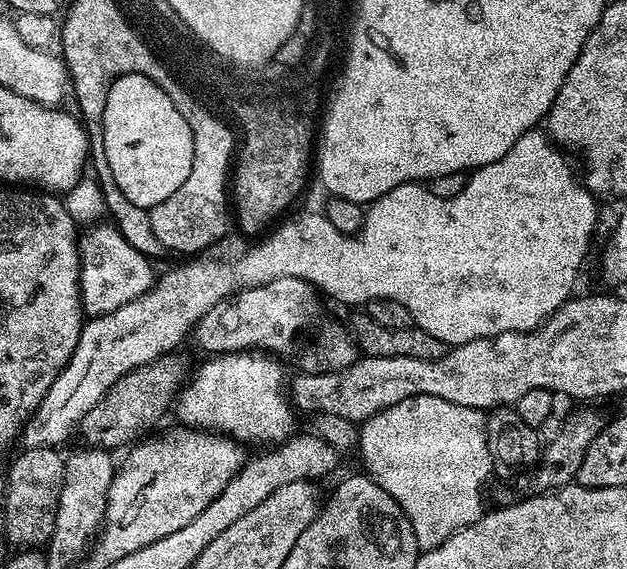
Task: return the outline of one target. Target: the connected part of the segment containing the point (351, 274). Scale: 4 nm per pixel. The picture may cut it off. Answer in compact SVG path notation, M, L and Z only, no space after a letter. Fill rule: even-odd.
M543 129L528 130L520 137L518 144L514 144L514 148L510 148L510 152L506 152L506 156L502 156L502 160L498 160L494 164L481 166L479 170L471 171L466 188L462 188L462 192L458 192L458 196L453 198L434 196L434 192L430 192L427 185L407 182L390 192L386 192L367 207L364 216L364 228L355 236L338 232L338 228L334 228L334 224L330 224L330 220L325 218L323 213L300 214L297 218L290 219L289 222L281 221L275 229L265 233L257 241L261 242L257 246L250 247L237 262L188 260L185 261L188 262L185 266L176 266L173 270L166 271L161 278L159 275L153 281L152 286L145 294L130 300L130 304L122 304L122 308L116 308L114 312L102 314L99 318L91 318L85 321L78 340L78 348L74 348L74 356L70 356L66 368L62 368L62 372L58 372L58 380L54 380L54 384L50 384L50 392L46 392L42 404L38 404L38 408L32 413L32 417L28 419L24 426L22 431L23 445L25 447L33 446L34 448L42 448L43 446L63 447L63 442L71 434L73 437L77 433L82 416L86 416L86 412L90 412L90 408L94 408L94 404L98 404L98 400L102 400L102 396L116 381L121 380L128 373L134 372L139 366L148 365L152 361L159 360L164 354L173 353L177 349L175 346L187 334L189 337L193 333L196 323L202 320L202 316L206 316L206 312L210 312L210 308L214 308L214 304L223 302L225 298L232 297L238 290L250 286L261 286L270 280L300 278L303 282L309 282L317 291L323 292L325 290L330 297L337 298L338 301L345 302L348 306L356 306L359 302L367 304L373 298L398 300L398 304L403 304L406 312L410 312L415 325L419 326L421 330L430 332L430 336L442 340L450 348L461 346L462 344L470 344L470 340L493 338L506 332L522 332L525 334L528 330L537 330L555 310L562 308L564 302L573 297L575 290L572 289L576 286L576 277L579 276L580 269L584 266L584 257L588 254L588 245L591 244L592 233L596 230L596 205L598 205L598 199L596 195L588 191L588 187L583 181L578 180L578 170L576 174L576 170L572 167L572 162L567 156L569 157L561 147L557 146L548 137Z

